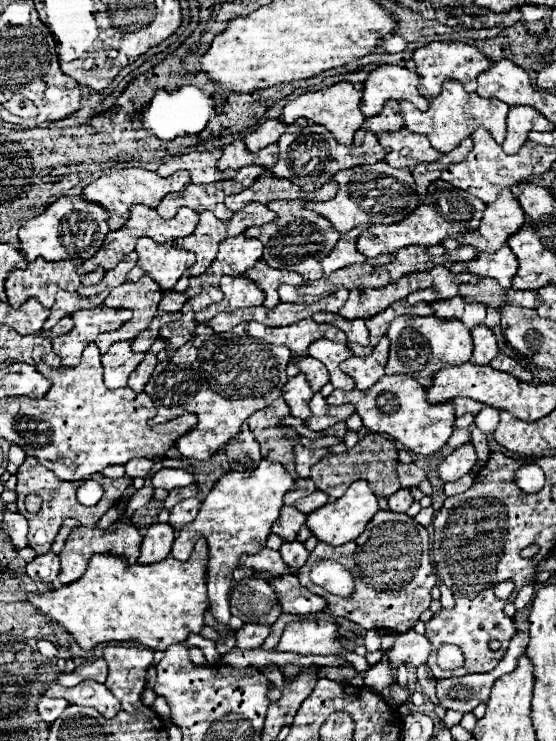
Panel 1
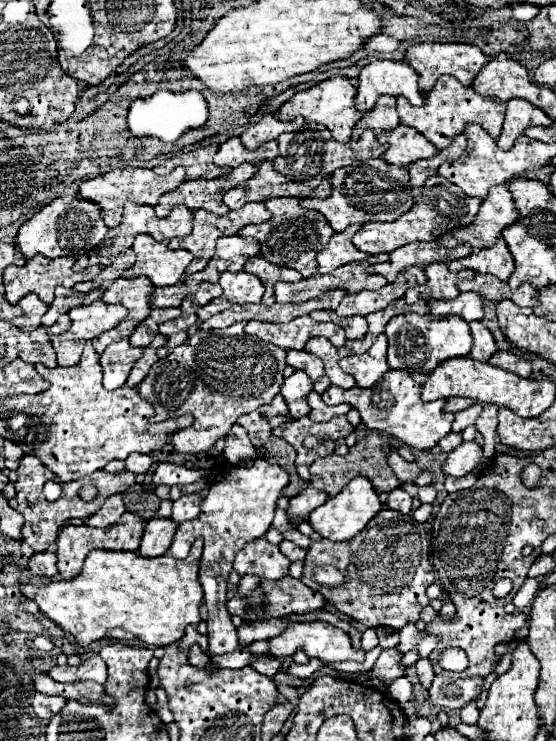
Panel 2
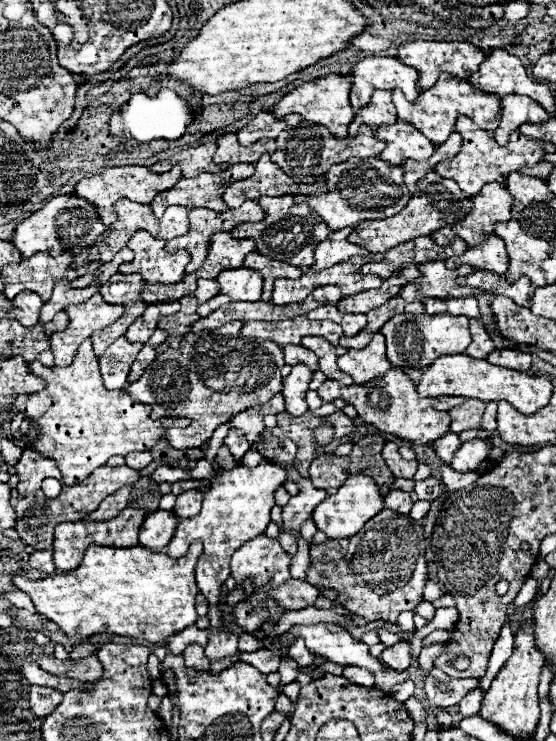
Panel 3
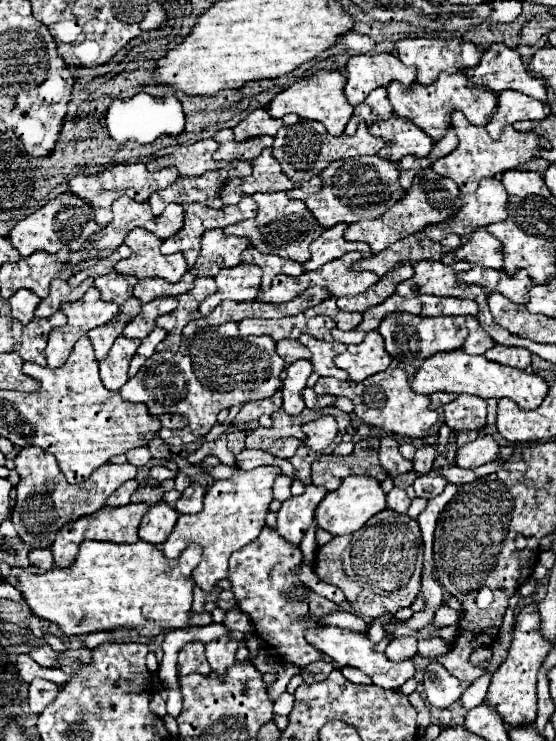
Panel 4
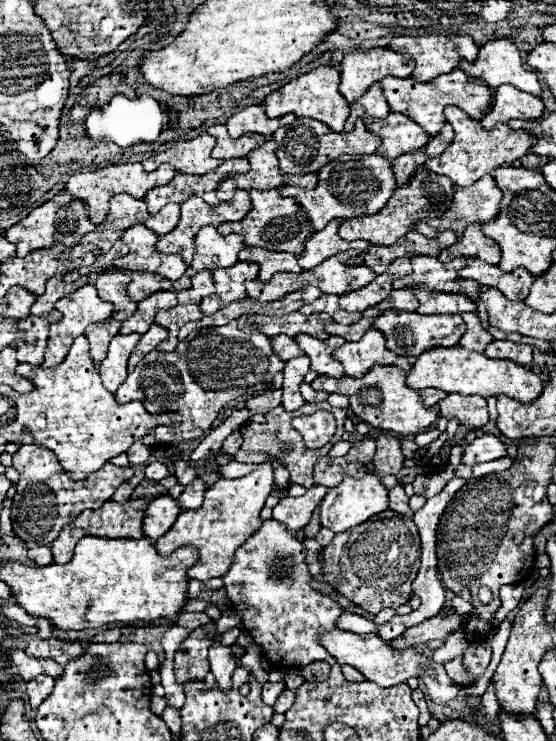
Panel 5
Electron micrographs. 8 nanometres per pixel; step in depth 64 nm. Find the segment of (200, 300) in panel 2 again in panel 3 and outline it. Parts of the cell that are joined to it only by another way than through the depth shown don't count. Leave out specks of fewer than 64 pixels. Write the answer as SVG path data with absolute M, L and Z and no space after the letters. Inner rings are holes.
M200 280L198 282L198 288L194 290L194 298L202 304L202 302L206 302L210 296L214 296L214 294L218 294L218 282L216 280Z

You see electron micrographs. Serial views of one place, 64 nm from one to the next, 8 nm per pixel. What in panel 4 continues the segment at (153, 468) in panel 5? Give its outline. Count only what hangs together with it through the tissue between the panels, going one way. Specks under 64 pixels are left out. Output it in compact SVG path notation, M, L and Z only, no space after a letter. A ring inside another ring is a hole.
M152 466L150 472L148 472L148 476L154 478L154 480L158 480L158 482L162 482L162 480L166 480L166 478L174 478L176 472L174 472L174 470L168 470L166 466Z

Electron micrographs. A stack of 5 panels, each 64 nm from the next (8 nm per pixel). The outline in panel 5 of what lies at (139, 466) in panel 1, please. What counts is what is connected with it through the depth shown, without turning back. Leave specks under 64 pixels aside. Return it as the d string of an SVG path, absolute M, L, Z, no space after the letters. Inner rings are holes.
M140 442L132 444L126 454L128 454L128 458L130 458L130 464L142 464L142 462L146 460L146 456L150 456L150 452L148 452L148 450L144 448L144 444L140 444Z

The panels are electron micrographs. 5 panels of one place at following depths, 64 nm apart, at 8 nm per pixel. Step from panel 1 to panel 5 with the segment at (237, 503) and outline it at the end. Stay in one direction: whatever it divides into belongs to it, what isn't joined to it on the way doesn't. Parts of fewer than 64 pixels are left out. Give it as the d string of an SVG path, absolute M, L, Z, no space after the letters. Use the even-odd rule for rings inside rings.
M268 462L258 464L258 468L248 476L236 480L228 480L228 478L216 480L206 490L204 504L198 510L182 510L174 526L156 540L156 552L160 556L168 556L174 548L192 544L198 548L200 558L188 570L188 578L206 582L208 578L224 576L224 572L228 572L228 568L232 566L236 548L260 526L260 510L268 494L272 492L272 484L274 484L272 466ZM214 642L210 648L210 672L214 674L218 688L228 694L232 690L232 674L236 670L236 656L232 650L220 642Z

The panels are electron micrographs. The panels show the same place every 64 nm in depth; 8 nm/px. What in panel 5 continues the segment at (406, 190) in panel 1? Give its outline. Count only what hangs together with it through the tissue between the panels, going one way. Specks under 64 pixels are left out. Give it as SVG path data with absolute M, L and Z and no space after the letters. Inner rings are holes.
M380 154L338 158L328 162L318 170L318 186L314 190L304 190L300 186L280 186L282 196L292 196L302 210L308 214L312 226L322 230L332 218L356 218L378 212L392 196L396 180L390 170L390 162Z

